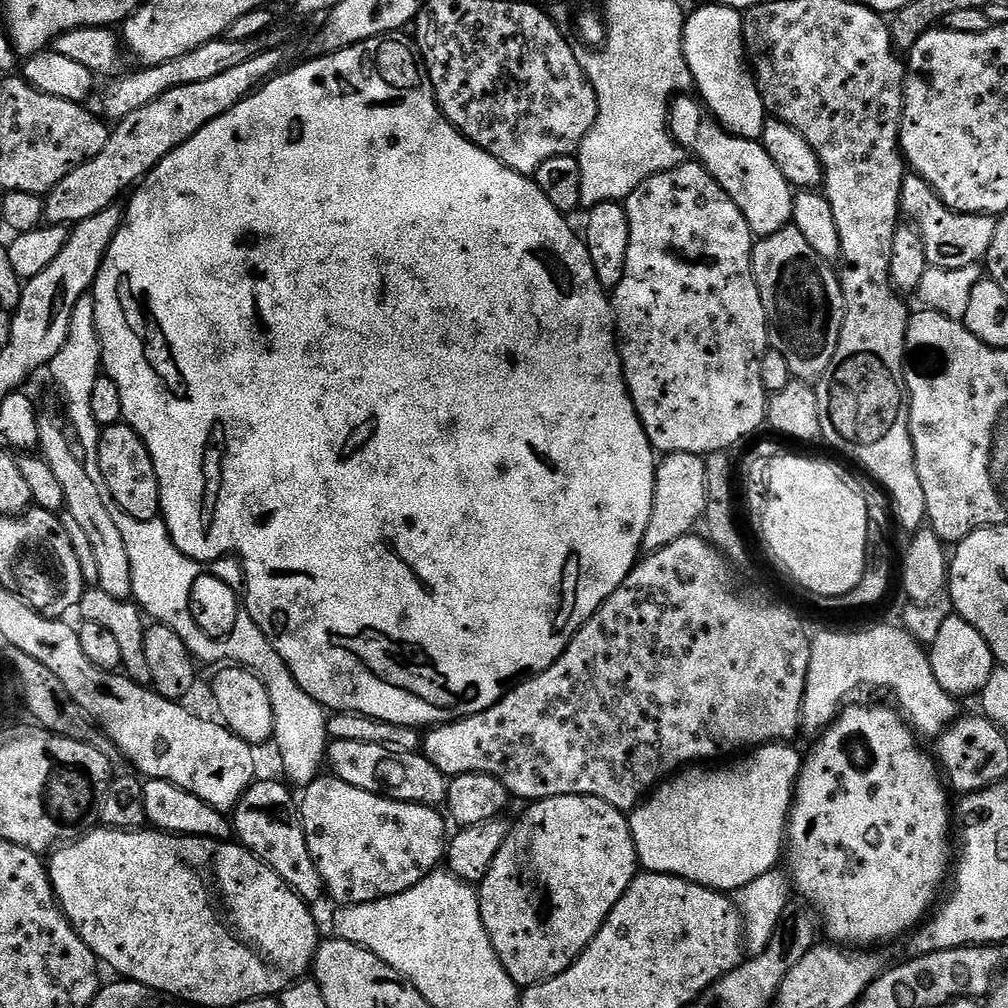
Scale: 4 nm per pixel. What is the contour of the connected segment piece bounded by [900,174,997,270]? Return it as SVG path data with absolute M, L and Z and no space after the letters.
M915 174L905 175L900 194L900 210L907 223L915 227L922 238L922 250L926 250L926 262L930 268L942 270L959 270L961 266L980 264L990 250L990 242L994 240L997 217L982 214L962 214L950 210L946 202L938 198L938 194L929 184Z

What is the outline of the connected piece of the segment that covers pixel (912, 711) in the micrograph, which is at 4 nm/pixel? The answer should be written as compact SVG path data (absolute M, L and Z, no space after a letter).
M876 624L861 632L820 632L811 637L800 732L811 738L819 737L836 719L842 705L849 699L847 696L859 688L885 688L892 692L895 707L906 717L913 733L921 737L939 737L958 716L957 697L947 693L934 678L925 645L905 632L903 627Z

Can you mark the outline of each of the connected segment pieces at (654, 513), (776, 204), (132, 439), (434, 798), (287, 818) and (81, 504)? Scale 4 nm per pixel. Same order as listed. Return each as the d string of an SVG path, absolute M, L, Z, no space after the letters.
M694 454L661 455L656 465L656 485L654 486L654 506L650 510L650 522L646 522L646 534L642 545L645 553L662 550L670 542L689 535L692 528L701 523L706 510L706 466L703 456Z
M681 94L668 109L668 131L689 157L704 165L718 186L730 194L734 206L742 210L742 218L750 226L753 237L769 236L792 224L794 189L788 179L774 166L774 158L766 154L759 140L732 136L716 123L699 99Z
M123 422L103 429L98 442L98 466L104 484L110 486L110 494L116 505L130 518L155 520L160 516L160 487L154 462L150 458L148 443L130 425Z
M332 740L326 753L326 764L331 775L342 782L375 796L385 796L388 800L440 806L448 799L449 777L443 776L419 751L402 752L398 748L370 742Z
M260 778L246 789L244 797L234 809L235 839L262 863L270 866L270 870L274 870L274 874L278 874L286 886L293 888L310 905L317 925L331 925L334 908L326 899L324 883L314 866L314 858L310 858L306 834L300 821L300 809L297 801L292 801L288 793L289 785L277 780Z
M46 414L40 416L39 455L44 457L50 470L54 470L58 483L62 485L64 508L78 521L81 530L88 535L90 547L94 549L94 558L98 561L98 587L106 590L110 598L127 600L132 595L132 579L130 578L130 554L126 554L126 542L122 542L122 533L114 523L114 517L107 512L102 497L94 487L94 478L84 469L83 459L78 455L65 425L61 424L52 416L46 416Z

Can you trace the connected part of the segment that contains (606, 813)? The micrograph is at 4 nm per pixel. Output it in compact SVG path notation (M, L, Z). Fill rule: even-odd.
M555 796L529 803L525 808L528 809L525 810L524 817L517 824L513 823L509 827L506 842L502 842L502 850L498 850L498 854L494 854L494 862L490 866L486 878L478 885L480 913L492 943L492 949L500 959L502 967L507 970L509 978L518 986L538 984L542 980L548 980L551 976L566 971L576 961L577 956L583 952L585 946L598 934L598 930L606 922L610 910L614 910L614 906L620 901L622 894L626 894L630 882L638 874L636 847L632 844L632 835L628 830L628 816L614 806L593 796Z

